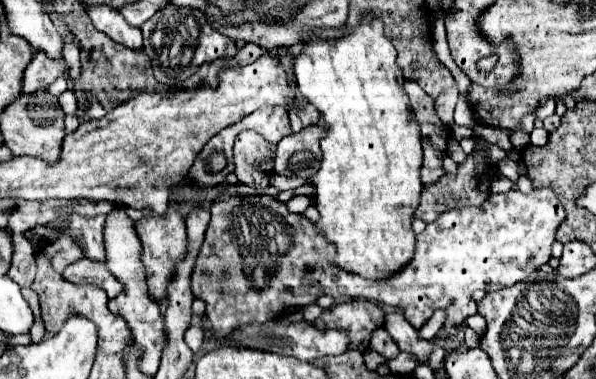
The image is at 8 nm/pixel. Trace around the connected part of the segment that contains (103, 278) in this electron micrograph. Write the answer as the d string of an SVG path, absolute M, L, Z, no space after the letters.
M79 259L77 263L69 265L63 271L63 277L73 283L95 283L105 289L107 297L113 299L117 293L123 291L123 283L107 269L107 261L93 261L93 259Z

